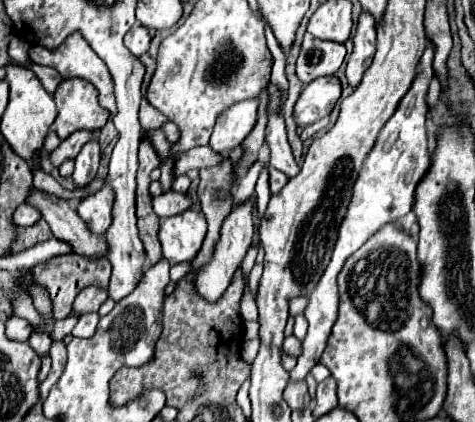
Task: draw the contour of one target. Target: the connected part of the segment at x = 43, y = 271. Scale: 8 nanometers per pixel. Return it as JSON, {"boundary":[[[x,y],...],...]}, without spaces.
{"boundary":[[[68,253],[68,255],[52,257],[52,259],[44,261],[44,263],[38,263],[34,267],[30,267],[30,273],[32,273],[32,281],[30,283],[36,283],[36,285],[40,285],[40,287],[44,287],[48,291],[48,295],[52,299],[52,317],[54,319],[64,319],[64,317],[70,315],[72,303],[74,303],[76,295],[84,287],[90,287],[90,285],[96,285],[96,287],[102,287],[102,289],[108,287],[112,267],[110,267],[108,259],[88,261],[88,259],[82,259],[80,255]]]}

